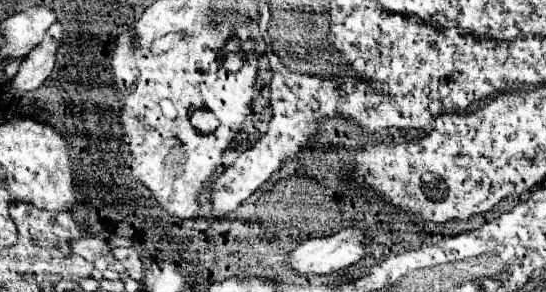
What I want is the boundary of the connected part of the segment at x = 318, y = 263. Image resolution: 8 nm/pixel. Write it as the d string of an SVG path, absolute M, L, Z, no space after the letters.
M343 228L335 234L309 238L289 256L289 264L299 274L329 274L359 262L365 256L367 234L359 228Z

